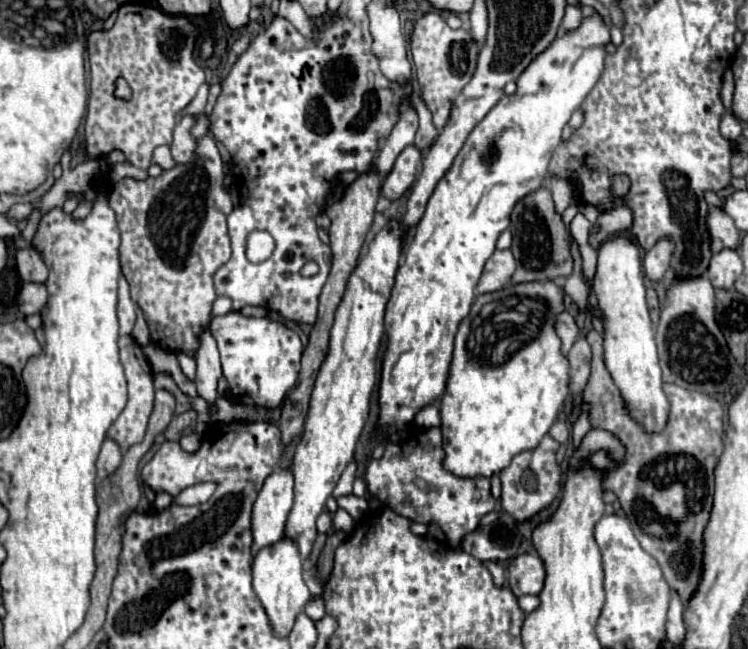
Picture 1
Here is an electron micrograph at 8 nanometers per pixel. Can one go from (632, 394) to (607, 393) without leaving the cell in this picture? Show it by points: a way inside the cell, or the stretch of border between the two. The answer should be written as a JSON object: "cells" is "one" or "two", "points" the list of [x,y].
{"cells":"two","points":[[604,354],[605,368],[609,371],[615,386],[619,389],[629,416],[646,432]]}

